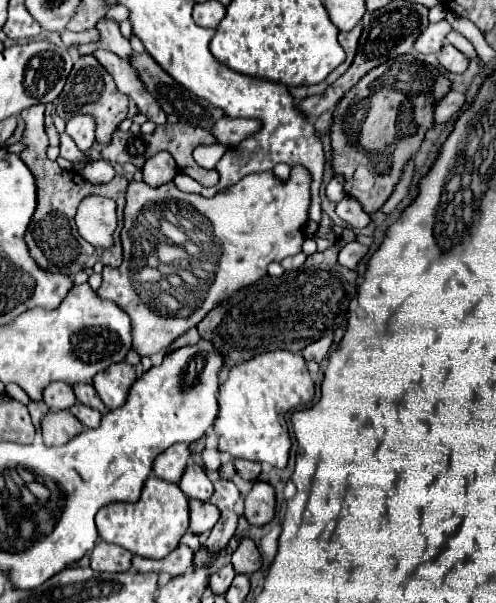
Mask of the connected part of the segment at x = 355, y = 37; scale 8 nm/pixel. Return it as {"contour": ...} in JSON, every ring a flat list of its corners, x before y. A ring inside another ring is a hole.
{"contour":[[357,24,353,30,349,30,349,32,339,32,339,42,341,42,341,46,345,48,345,52,347,52,347,60,343,62,343,66,339,68,339,70,335,70,333,74,335,76,339,76,339,74,343,74,349,66,351,66,351,62,353,62,353,56,355,56,355,50,357,50,357,42,359,42,359,36,361,36,361,24]]}

